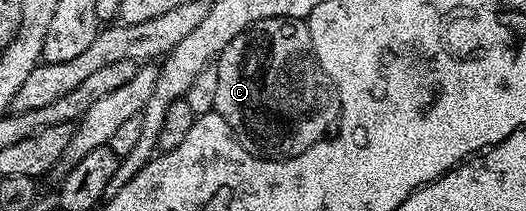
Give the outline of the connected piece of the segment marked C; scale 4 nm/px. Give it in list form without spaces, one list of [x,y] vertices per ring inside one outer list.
[[[262,18],[260,21],[252,23],[244,32],[240,32],[240,36],[236,36],[232,40],[232,44],[228,44],[228,48],[224,48],[222,54],[218,55],[216,65],[218,67],[218,75],[216,76],[216,104],[214,105],[214,110],[220,116],[224,116],[224,120],[232,128],[232,132],[238,137],[239,142],[250,153],[256,154],[260,158],[269,158],[272,162],[280,162],[284,158],[295,158],[304,152],[308,152],[308,148],[312,148],[317,142],[323,141],[328,134],[326,129],[329,126],[331,129],[335,125],[340,109],[336,91],[326,73],[320,68],[318,61],[314,59],[310,27],[303,19]]]

